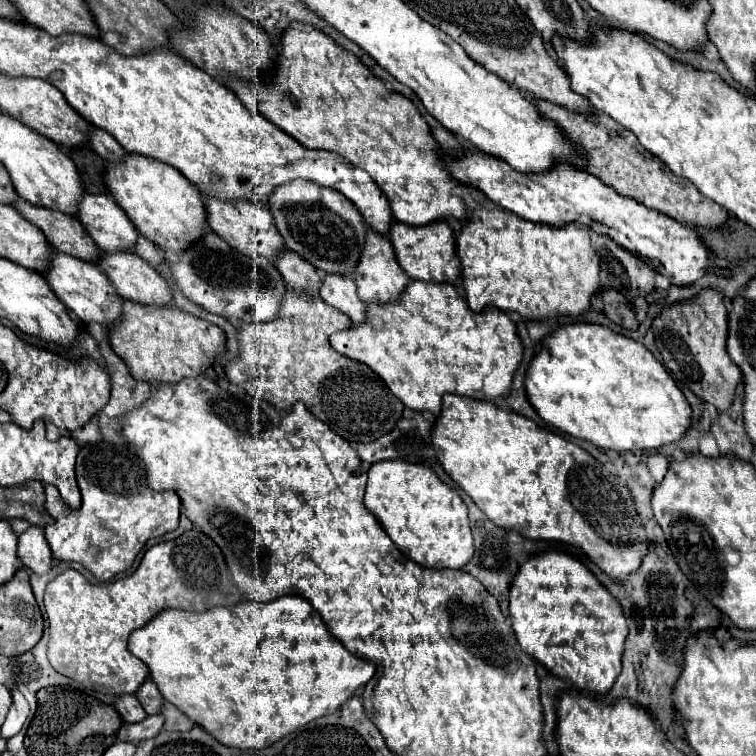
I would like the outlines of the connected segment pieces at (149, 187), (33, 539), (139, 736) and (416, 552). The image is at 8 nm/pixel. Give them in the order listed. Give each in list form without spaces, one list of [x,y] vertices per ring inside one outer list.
[[[125,153],[125,161],[121,161],[121,165],[109,165],[103,179],[111,197],[127,213],[137,231],[155,245],[173,253],[181,253],[185,245],[197,241],[205,233],[207,215],[201,191],[191,185],[175,167],[145,155]]]
[[[31,525],[25,533],[19,535],[17,555],[23,561],[23,565],[27,565],[37,575],[45,575],[51,571],[53,553],[45,541],[41,527]]]
[[[161,713],[149,715],[149,717],[145,717],[139,723],[123,723],[121,729],[117,731],[117,741],[133,743],[133,741],[151,739],[163,729],[163,723],[165,723],[165,717]]]
[[[379,461],[369,469],[369,481],[365,491],[365,507],[381,521],[381,527],[391,537],[391,541],[405,553],[409,559],[419,565],[433,569],[461,569],[473,557],[473,537],[467,519],[467,507],[461,497],[445,485],[433,469],[425,465],[413,465],[409,461]]]

